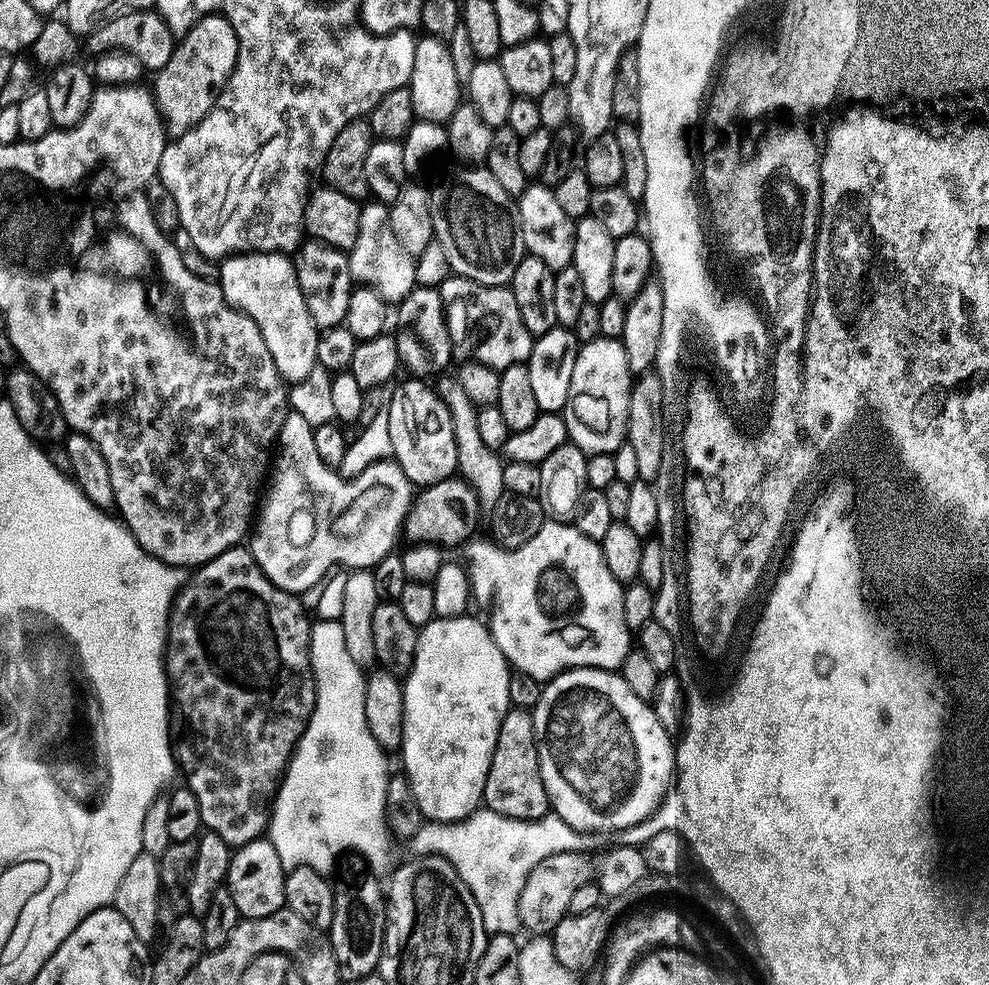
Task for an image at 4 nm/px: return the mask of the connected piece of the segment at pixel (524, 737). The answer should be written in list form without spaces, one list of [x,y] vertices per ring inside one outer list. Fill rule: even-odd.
[[[509,707],[498,730],[498,742],[490,758],[490,770],[486,774],[483,807],[515,820],[537,820],[549,815],[550,805],[546,786],[540,773],[538,746],[534,738],[532,713],[527,708]]]

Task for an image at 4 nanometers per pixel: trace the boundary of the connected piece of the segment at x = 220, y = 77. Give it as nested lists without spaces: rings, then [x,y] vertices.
[[[219,14],[202,17],[193,28],[177,39],[176,49],[170,54],[170,62],[166,62],[166,66],[162,66],[155,73],[154,99],[156,108],[164,118],[169,137],[175,138],[186,134],[188,129],[202,122],[202,118],[206,118],[206,114],[216,103],[218,93],[228,85],[228,79],[234,70],[237,58],[238,38],[234,26],[230,26],[226,17]]]

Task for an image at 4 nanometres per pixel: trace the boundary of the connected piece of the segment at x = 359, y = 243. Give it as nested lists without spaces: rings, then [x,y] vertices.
[[[368,202],[360,209],[358,218],[358,239],[348,252],[348,265],[353,281],[357,285],[374,289],[384,303],[389,306],[399,305],[401,300],[417,287],[416,262],[406,250],[402,250],[394,230],[390,230],[389,205]]]

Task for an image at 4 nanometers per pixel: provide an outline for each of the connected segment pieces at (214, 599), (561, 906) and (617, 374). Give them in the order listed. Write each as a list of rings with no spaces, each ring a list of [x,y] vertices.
[[[247,547],[228,548],[218,554],[210,562],[199,565],[187,577],[183,588],[172,601],[172,612],[168,615],[168,642],[164,649],[164,670],[168,674],[170,700],[180,707],[180,716],[184,719],[184,737],[178,740],[178,768],[184,772],[183,783],[198,798],[198,810],[202,810],[202,825],[207,831],[218,834],[230,846],[239,846],[259,840],[268,831],[272,814],[272,802],[276,799],[276,789],[284,778],[296,743],[304,735],[312,711],[316,705],[316,680],[311,666],[311,630],[308,620],[309,613],[303,603],[295,595],[279,589],[274,582],[268,580],[266,574],[259,568],[258,562]]]
[[[587,851],[582,852],[559,852],[550,854],[534,870],[530,870],[530,878],[526,878],[526,886],[522,888],[520,895],[519,910],[520,922],[527,931],[532,934],[550,934],[562,922],[562,918],[568,915],[570,897],[581,886],[593,883],[594,860]]]
[[[600,336],[581,343],[574,358],[574,375],[570,378],[570,394],[566,398],[563,418],[571,443],[588,456],[618,451],[628,434],[628,411],[634,374],[628,369],[626,350],[619,339]]]

